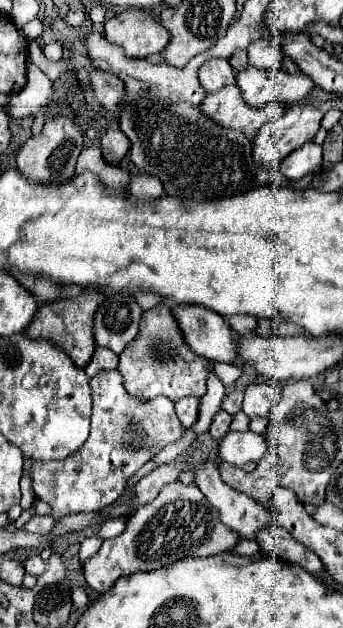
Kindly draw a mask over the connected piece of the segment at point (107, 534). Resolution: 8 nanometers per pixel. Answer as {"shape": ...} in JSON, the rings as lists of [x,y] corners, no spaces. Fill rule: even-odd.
{"shape":[[[120,516],[120,518],[108,518],[108,520],[102,524],[98,536],[104,538],[104,540],[116,538],[116,536],[120,536],[120,534],[126,530],[126,522],[128,522],[128,518],[124,518],[124,516]]]}

